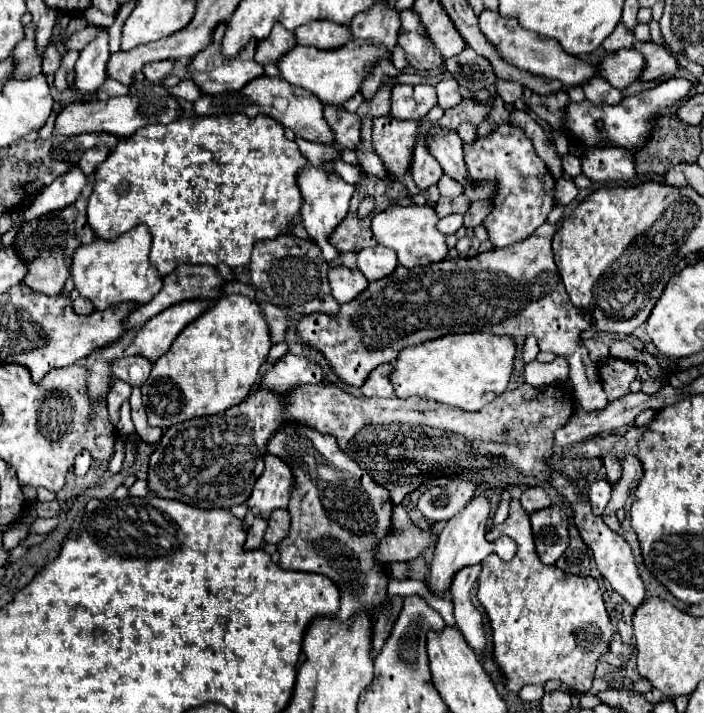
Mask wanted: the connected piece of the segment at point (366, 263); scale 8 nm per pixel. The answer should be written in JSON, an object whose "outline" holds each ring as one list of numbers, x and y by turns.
{"outline":[[374,246,374,248,364,248,362,252,358,252,358,268,364,272,364,276,370,282,388,278,396,266,398,266,398,260,392,248]]}

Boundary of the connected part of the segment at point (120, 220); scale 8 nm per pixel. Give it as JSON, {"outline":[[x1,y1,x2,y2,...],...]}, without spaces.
{"outline":[[222,114,222,116,182,116,170,124,154,124,148,128,140,128,140,132,136,132,130,138,122,138,116,148,110,150,108,158,100,164,100,168,96,168,94,174,94,192,90,196,88,202,88,224,92,226,94,234,98,238,104,240,112,240,118,238,122,232,132,230,138,224,146,224,150,228,152,234,152,248,150,248,150,262,152,266,162,274,170,274,176,270,178,264,210,264,216,266,220,262,228,264,228,266,246,266,250,262,250,254,252,248,258,240,272,240,276,236,280,236,292,222,292,218,298,214,298,210,302,208,302,194,298,188,298,174,302,168,308,166,308,160,302,156,302,152,298,150,296,142,288,140,284,136,284,126,274,120,268,118,264,114,258,114,256,118,248,118,244,114]]}

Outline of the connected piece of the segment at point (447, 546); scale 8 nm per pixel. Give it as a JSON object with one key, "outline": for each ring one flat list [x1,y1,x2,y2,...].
{"outline":[[480,496,480,498,474,498,464,508,464,512,456,514,454,518,450,518,446,522,442,534,438,536,436,550,434,550,434,556,432,556,432,562,430,562,430,576,426,580,426,586,428,586,428,590,434,596,444,596,444,592,452,584,452,576,458,570,462,570,466,566,480,564,488,554,496,553,504,561,510,561,515,556,517,546,511,538,507,536,501,537,492,543,486,540,486,520,488,520,488,514,490,514,490,502,488,502,488,498]]}

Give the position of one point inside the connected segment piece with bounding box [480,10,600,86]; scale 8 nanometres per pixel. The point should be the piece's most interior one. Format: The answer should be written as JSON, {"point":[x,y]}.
{"point":[539,55]}

